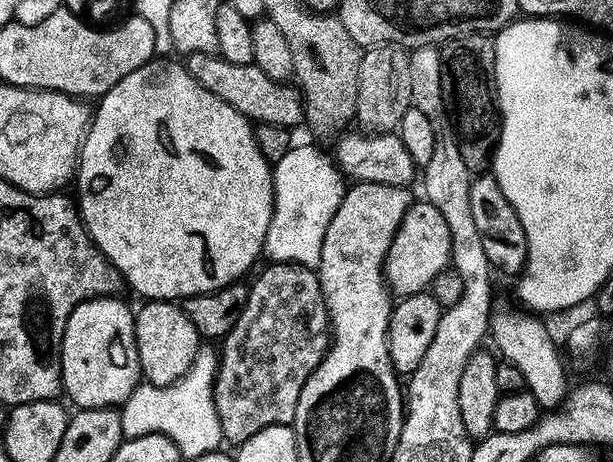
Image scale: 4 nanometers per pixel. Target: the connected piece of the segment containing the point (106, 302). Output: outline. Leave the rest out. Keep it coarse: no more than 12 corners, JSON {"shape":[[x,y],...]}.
{"shape":[[91,298],[66,320],[62,390],[119,407],[141,381],[133,307]]}

